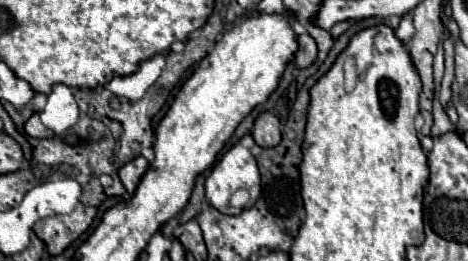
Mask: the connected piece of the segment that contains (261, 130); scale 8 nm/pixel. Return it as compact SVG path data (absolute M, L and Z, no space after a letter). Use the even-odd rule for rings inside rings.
M262 113L252 129L252 137L256 141L256 145L260 145L262 149L270 149L276 147L282 139L280 135L280 121L272 115L272 113Z

